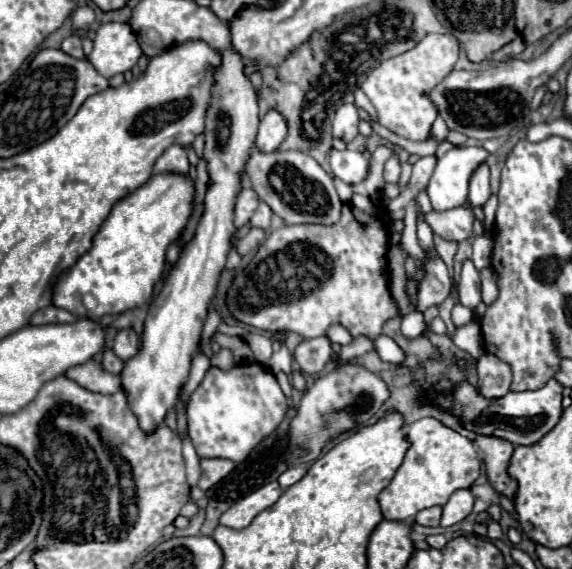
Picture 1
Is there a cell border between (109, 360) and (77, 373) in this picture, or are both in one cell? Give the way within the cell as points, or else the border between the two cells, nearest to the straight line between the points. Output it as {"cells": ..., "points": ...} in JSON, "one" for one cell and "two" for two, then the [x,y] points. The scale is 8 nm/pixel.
{"cells":"two","points":[[99,359],[102,363],[102,366],[104,367],[104,370],[107,370],[110,374],[115,374],[116,376],[119,376]]}

